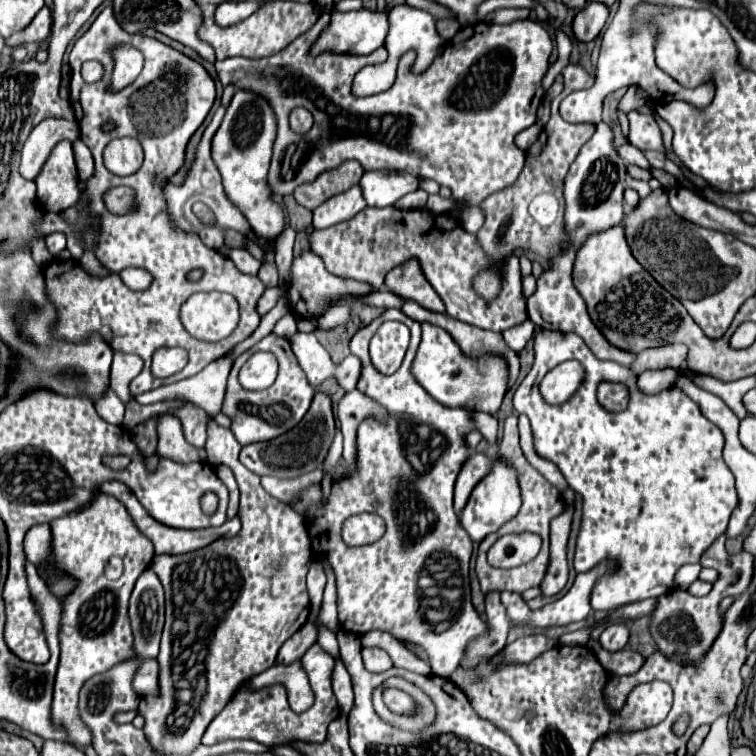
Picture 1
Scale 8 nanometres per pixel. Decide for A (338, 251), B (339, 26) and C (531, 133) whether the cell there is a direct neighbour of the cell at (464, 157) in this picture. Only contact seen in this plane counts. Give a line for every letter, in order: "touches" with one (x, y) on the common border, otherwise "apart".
A: touches (453, 216)
B: touches (337, 52)
C: touches (518, 133)

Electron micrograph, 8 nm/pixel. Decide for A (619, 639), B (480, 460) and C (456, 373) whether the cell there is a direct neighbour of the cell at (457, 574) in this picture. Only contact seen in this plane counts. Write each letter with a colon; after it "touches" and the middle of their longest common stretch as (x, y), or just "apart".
A: apart
B: touches (454, 485)
C: touches (419, 383)

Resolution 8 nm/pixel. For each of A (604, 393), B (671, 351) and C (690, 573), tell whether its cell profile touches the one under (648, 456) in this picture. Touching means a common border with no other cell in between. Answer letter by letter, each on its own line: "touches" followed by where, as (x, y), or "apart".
A: touches (614, 382)
B: touches (632, 370)
C: touches (681, 568)

